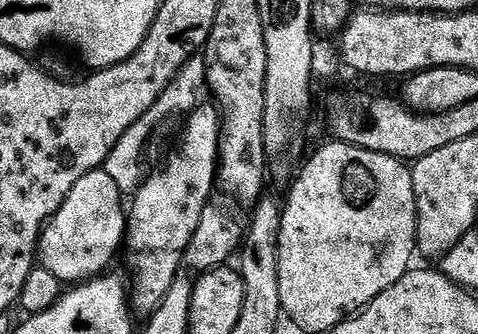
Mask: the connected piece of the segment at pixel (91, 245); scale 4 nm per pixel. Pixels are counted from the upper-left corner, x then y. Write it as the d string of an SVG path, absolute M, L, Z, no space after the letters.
M100 170L85 174L85 178L81 178L81 182L77 182L77 186L73 186L73 190L69 190L61 210L57 210L55 217L43 227L43 233L39 236L38 263L45 270L49 270L49 274L57 274L59 280L71 286L104 275L110 269L107 267L110 266L111 259L124 247L127 218L124 193L120 192L117 182L113 182L113 178L109 178L107 171Z

